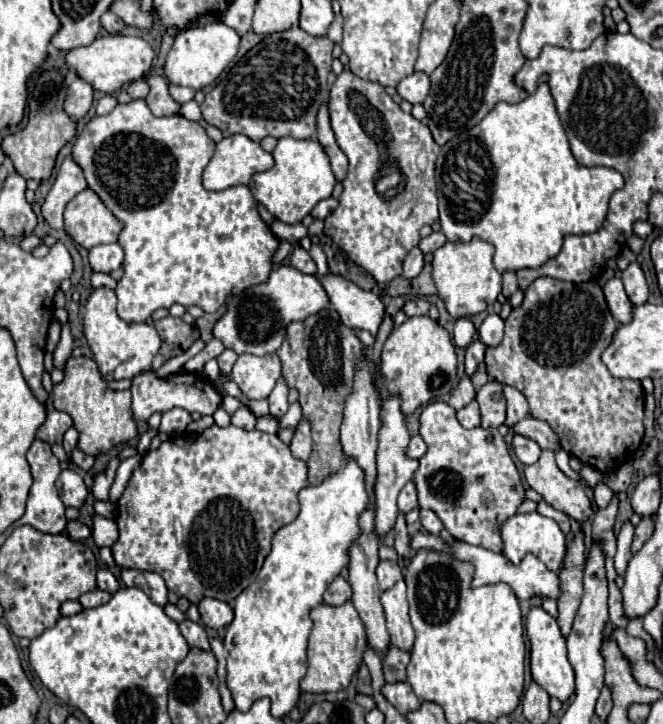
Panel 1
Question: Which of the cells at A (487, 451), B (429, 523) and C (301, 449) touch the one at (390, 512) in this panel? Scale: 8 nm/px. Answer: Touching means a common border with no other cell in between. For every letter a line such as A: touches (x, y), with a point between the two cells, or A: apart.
A: touches (415, 470)
B: apart
C: apart

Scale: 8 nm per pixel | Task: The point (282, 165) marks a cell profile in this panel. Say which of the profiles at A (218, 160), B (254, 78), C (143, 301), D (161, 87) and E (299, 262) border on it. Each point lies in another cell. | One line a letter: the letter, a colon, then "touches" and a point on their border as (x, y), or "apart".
A: touches (265, 170)
B: touches (295, 137)
C: touches (252, 193)
D: apart
E: apart

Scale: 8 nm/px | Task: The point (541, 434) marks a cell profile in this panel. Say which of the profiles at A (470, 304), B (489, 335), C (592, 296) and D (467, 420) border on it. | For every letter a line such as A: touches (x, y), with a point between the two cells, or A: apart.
A: apart
B: apart
C: touches (550, 426)
D: apart

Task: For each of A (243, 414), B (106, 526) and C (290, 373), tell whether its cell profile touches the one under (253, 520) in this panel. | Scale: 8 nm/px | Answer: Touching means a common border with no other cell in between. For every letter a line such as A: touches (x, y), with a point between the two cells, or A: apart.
A: touches (241, 427)
B: touches (117, 531)
C: touches (306, 473)

